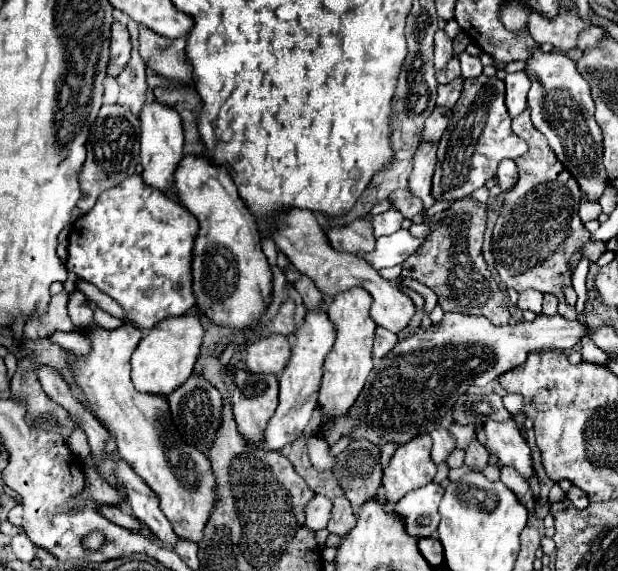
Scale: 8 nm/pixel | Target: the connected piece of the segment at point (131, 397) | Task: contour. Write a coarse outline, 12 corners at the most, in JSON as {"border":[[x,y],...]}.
{"border":[[132,323],[66,351],[120,457],[200,543],[216,505],[210,461],[176,433],[166,397],[136,393]]}

